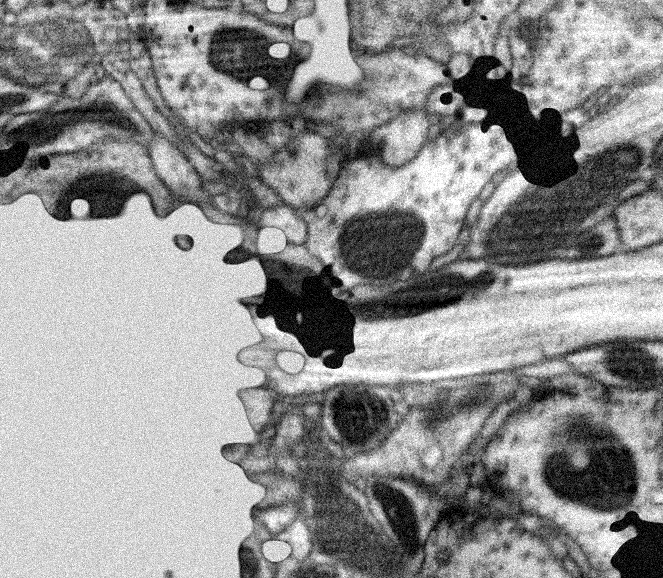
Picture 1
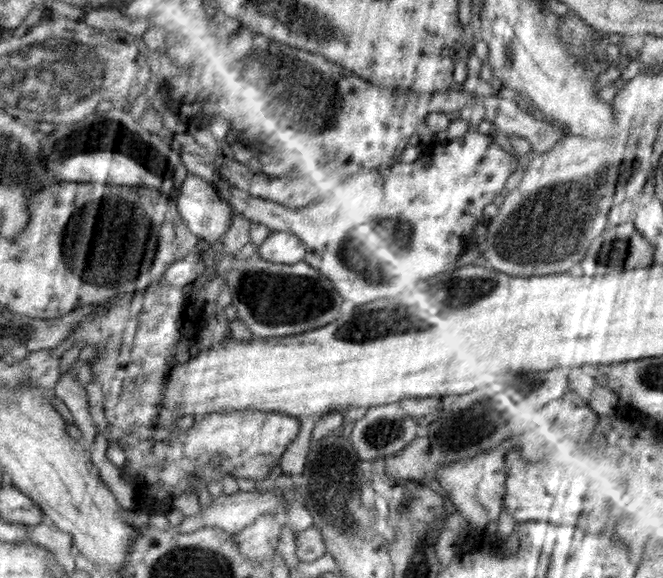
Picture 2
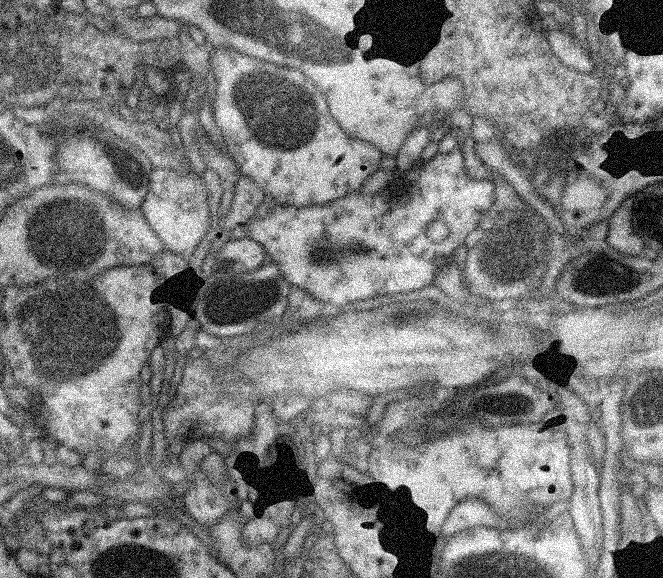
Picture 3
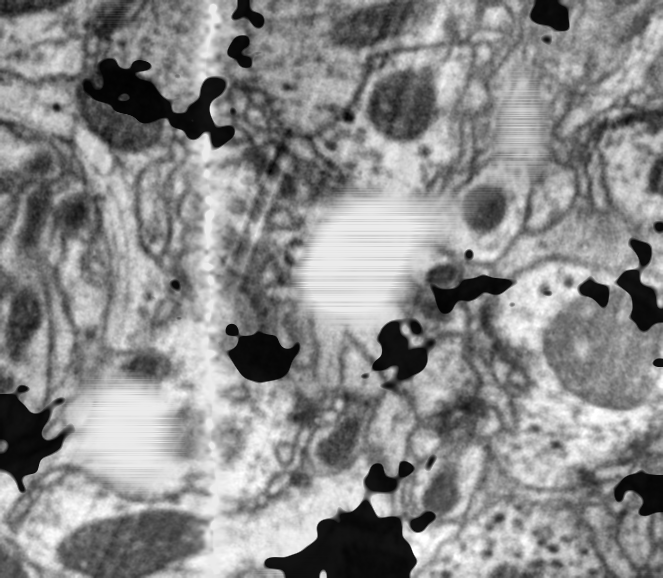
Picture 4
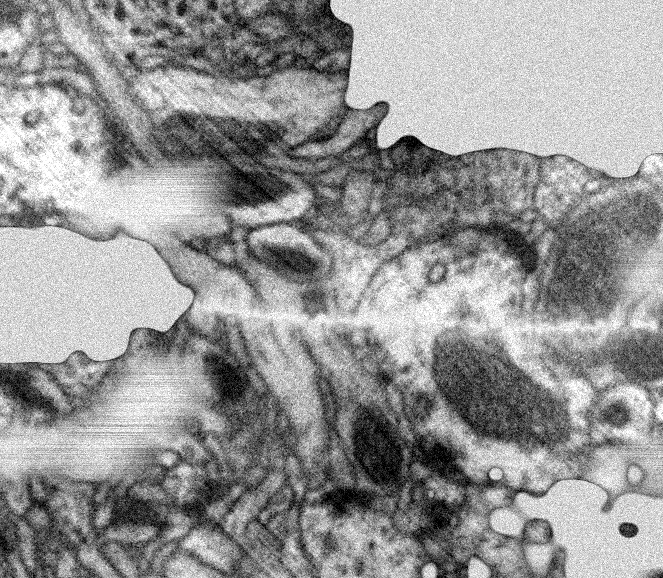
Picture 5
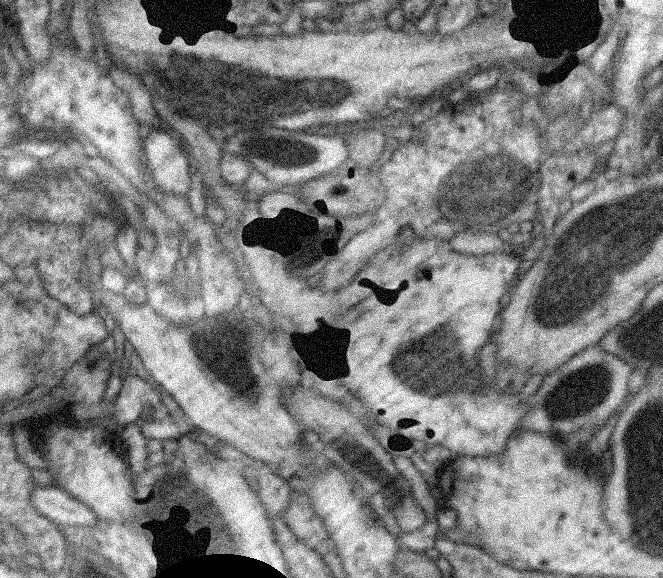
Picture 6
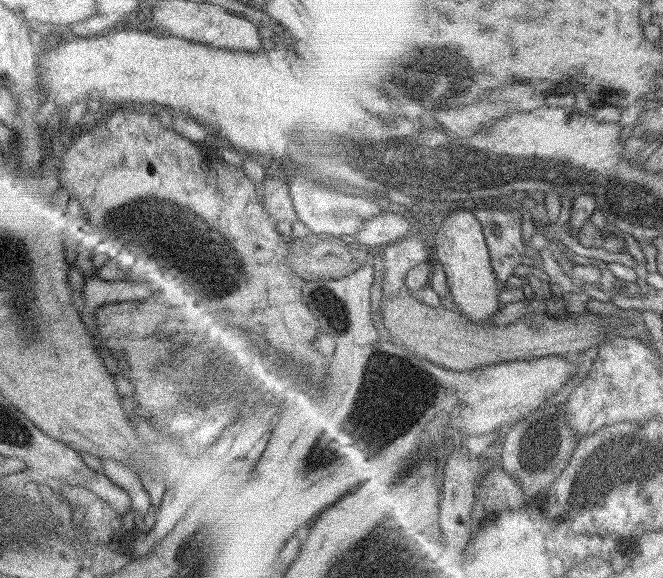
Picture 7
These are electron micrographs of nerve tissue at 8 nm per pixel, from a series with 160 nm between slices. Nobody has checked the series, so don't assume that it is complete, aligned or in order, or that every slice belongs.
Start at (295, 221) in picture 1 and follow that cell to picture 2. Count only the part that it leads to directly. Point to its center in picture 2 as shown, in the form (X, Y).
(284, 248)

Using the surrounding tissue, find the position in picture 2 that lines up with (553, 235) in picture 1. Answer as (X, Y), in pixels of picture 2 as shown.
(561, 249)

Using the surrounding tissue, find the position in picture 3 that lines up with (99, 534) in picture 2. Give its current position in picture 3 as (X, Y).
(42, 526)

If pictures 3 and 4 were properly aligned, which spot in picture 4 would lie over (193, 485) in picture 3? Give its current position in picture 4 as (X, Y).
(460, 491)

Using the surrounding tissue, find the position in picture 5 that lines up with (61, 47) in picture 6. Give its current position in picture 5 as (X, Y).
(47, 126)

